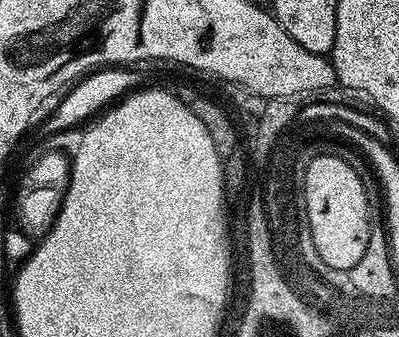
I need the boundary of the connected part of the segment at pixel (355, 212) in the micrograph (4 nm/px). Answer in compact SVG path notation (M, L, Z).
M318 156L310 163L305 177L307 218L315 250L327 266L350 272L366 253L371 209L358 174L337 156Z

